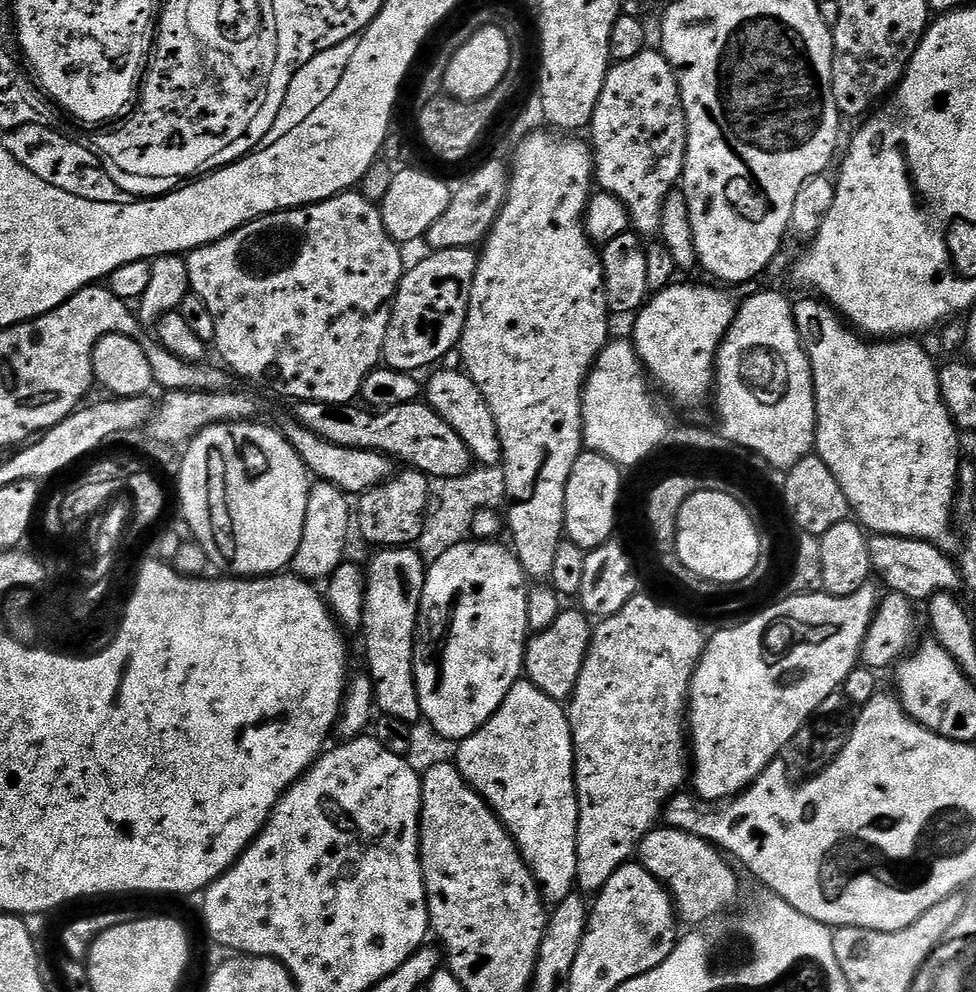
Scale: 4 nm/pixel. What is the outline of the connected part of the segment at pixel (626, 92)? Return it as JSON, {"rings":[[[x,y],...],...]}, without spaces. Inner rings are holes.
{"rings":[[[645,50],[634,58],[621,60],[609,67],[598,106],[594,106],[591,132],[594,180],[599,191],[588,198],[588,208],[584,211],[584,233],[596,246],[614,242],[618,234],[629,231],[630,225],[641,237],[655,237],[662,222],[662,202],[666,202],[666,198],[681,183],[684,159],[688,153],[688,123],[682,94],[676,81],[676,71],[670,62],[666,62],[663,52]]]}

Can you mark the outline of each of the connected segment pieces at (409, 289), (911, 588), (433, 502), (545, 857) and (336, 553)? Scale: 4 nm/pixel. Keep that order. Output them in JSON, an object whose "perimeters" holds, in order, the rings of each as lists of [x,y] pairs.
{"perimeters":[[[[459,248],[458,250],[442,250],[428,254],[425,260],[409,267],[400,280],[396,291],[396,299],[392,301],[392,317],[386,330],[383,363],[393,368],[395,372],[419,373],[419,368],[431,369],[448,351],[455,349],[464,332],[464,323],[468,317],[470,294],[474,286],[474,274],[478,256],[473,249]]],[[[876,534],[869,539],[868,545],[873,573],[878,580],[880,576],[879,583],[888,592],[897,592],[913,602],[927,602],[939,592],[959,593],[960,572],[953,557],[930,541]]],[[[478,466],[454,479],[433,477],[428,484],[428,514],[416,549],[426,564],[437,561],[454,546],[465,543],[472,533],[474,518],[481,508],[503,509],[507,505],[506,480],[498,466]]],[[[527,678],[517,680],[516,684],[506,694],[500,709],[489,718],[474,735],[466,737],[459,741],[454,757],[454,763],[460,769],[464,776],[464,781],[469,784],[479,794],[486,803],[491,804],[492,811],[506,826],[506,830],[514,838],[514,842],[519,846],[522,858],[526,866],[534,874],[534,878],[540,884],[540,891],[543,892],[545,901],[558,905],[566,899],[567,896],[573,895],[577,887],[576,871],[578,870],[578,850],[576,849],[576,835],[578,834],[578,798],[576,797],[576,747],[572,741],[572,727],[568,721],[568,714],[565,705],[561,701],[550,698],[538,690]]],[[[316,482],[309,487],[308,501],[306,502],[306,526],[302,526],[302,542],[294,554],[290,565],[291,571],[302,580],[309,582],[324,582],[338,570],[340,564],[345,563],[344,551],[348,548],[348,531],[354,528],[354,508],[349,497],[340,488],[332,484]]]]}

